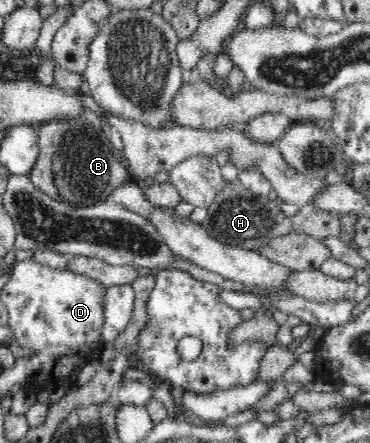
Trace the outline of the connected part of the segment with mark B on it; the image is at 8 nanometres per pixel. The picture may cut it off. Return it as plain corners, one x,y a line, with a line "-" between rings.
66,118
43,122
36,134
39,154
29,177
43,194
85,208
109,198
116,186
126,182
127,173
120,155
110,148
109,141
95,140
93,130

